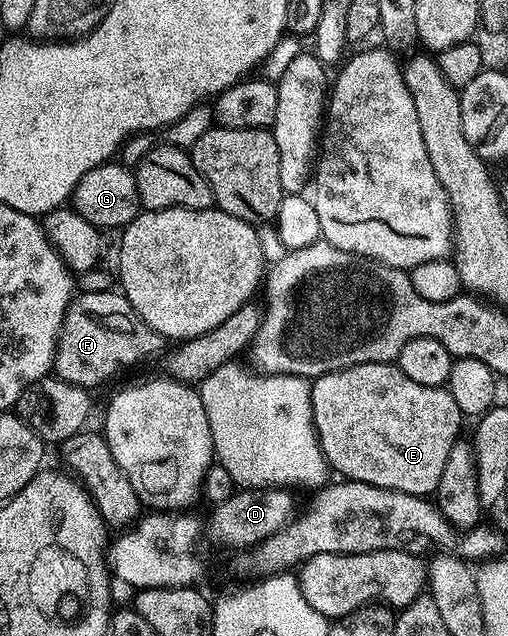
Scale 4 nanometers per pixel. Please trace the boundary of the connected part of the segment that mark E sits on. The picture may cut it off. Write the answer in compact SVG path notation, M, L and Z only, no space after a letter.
M382 361L354 365L341 371L322 373L311 381L311 411L319 446L328 466L348 481L369 483L373 487L427 497L441 483L441 470L453 443L460 440L459 428L465 424L463 412L446 387L425 387L409 379L398 364Z

